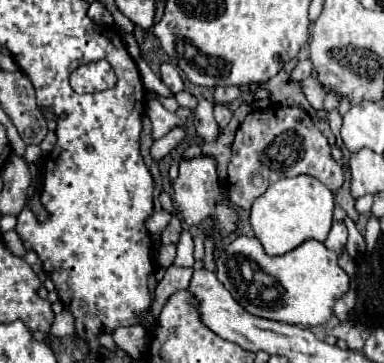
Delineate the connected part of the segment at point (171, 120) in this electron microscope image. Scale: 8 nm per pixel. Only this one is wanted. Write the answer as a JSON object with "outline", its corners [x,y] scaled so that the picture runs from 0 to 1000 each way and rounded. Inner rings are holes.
{"outline":[[[393,275],[383,287],[383,320],[393,325],[393,342],[398,342],[398,364],[393,364],[398,386],[424,380],[456,347],[477,347],[495,314],[497,306],[477,295],[469,295],[453,311],[440,309],[422,292],[414,275]]]}

